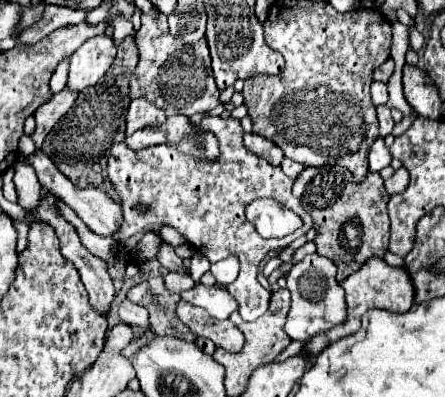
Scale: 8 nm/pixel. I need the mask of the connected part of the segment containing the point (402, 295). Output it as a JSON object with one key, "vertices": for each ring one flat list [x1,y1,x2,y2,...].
{"vertices":[[372,256,370,260,366,260,366,264,354,272,352,276,348,276,346,280,340,282,340,286,346,290,346,304,348,304,348,320,344,326,336,326,324,334,316,334,308,346,304,348,304,352,316,356,320,350,324,350,328,344,344,338,344,336,350,336,354,332,358,332,360,328,360,318,366,310,372,310,372,308,384,308,384,310,392,310,392,312,408,312,414,304,414,282,410,278,410,274,406,274,404,266,398,268,398,266,388,266,382,258,376,258]]}

